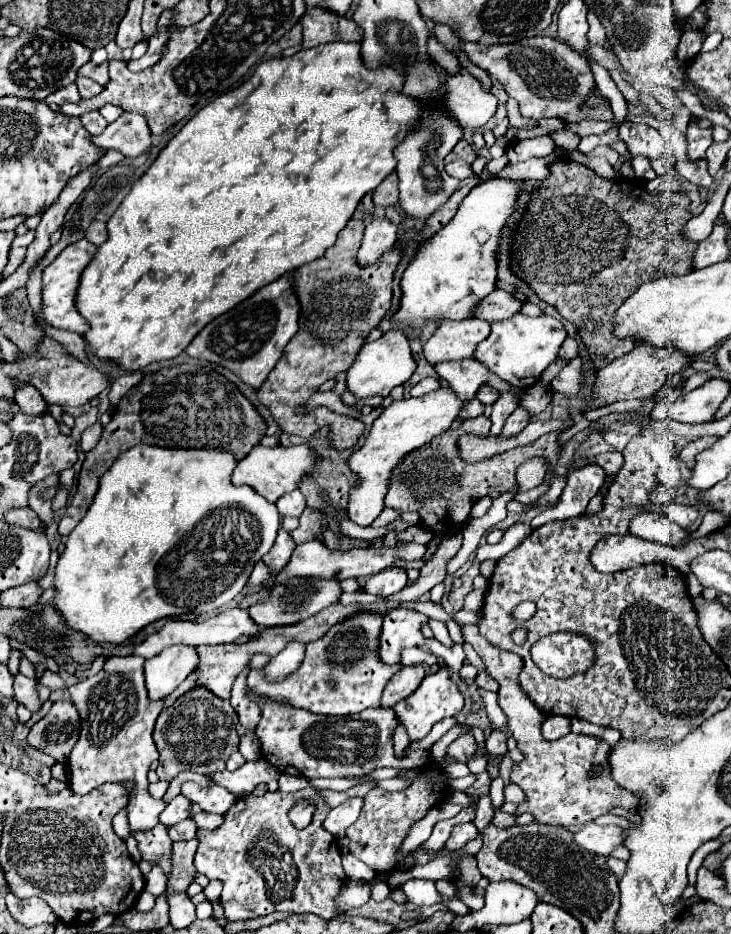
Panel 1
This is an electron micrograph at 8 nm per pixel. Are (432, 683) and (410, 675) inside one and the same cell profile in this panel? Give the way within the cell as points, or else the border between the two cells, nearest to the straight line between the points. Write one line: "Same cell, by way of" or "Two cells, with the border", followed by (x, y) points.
Two cells, with the border (393, 708), (401, 700), (406, 700), (411, 696), (419, 688), (423, 678), (426, 676)

